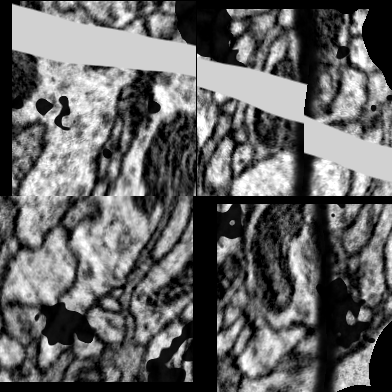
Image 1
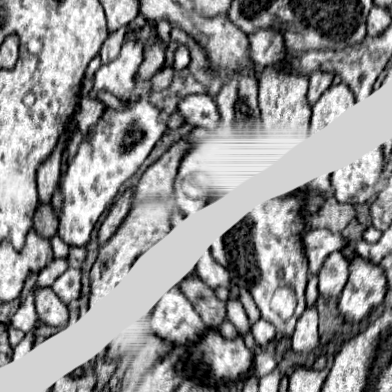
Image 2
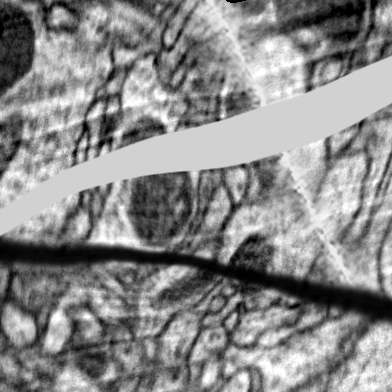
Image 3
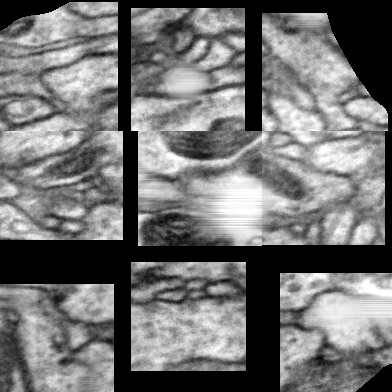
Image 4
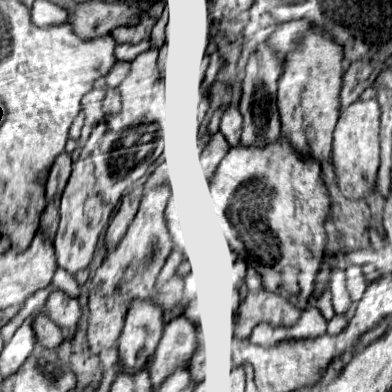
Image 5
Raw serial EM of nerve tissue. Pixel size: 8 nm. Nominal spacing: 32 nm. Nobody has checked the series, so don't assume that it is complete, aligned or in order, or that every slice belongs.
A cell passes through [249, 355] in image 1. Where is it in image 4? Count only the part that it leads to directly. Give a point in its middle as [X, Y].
[295, 123]

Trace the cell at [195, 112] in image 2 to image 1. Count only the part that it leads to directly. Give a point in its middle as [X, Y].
[243, 157]

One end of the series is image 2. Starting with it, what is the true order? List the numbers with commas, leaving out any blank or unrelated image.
2, 5, 3, 4, 1

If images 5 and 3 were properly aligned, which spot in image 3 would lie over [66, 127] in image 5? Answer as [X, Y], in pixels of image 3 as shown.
[72, 155]

